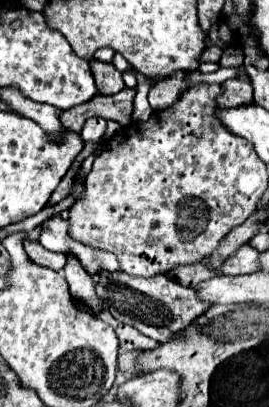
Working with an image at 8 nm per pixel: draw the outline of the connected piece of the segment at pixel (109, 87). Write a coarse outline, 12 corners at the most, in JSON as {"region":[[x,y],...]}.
{"region":[[91,59],[91,73],[101,95],[125,87],[113,63]]}

